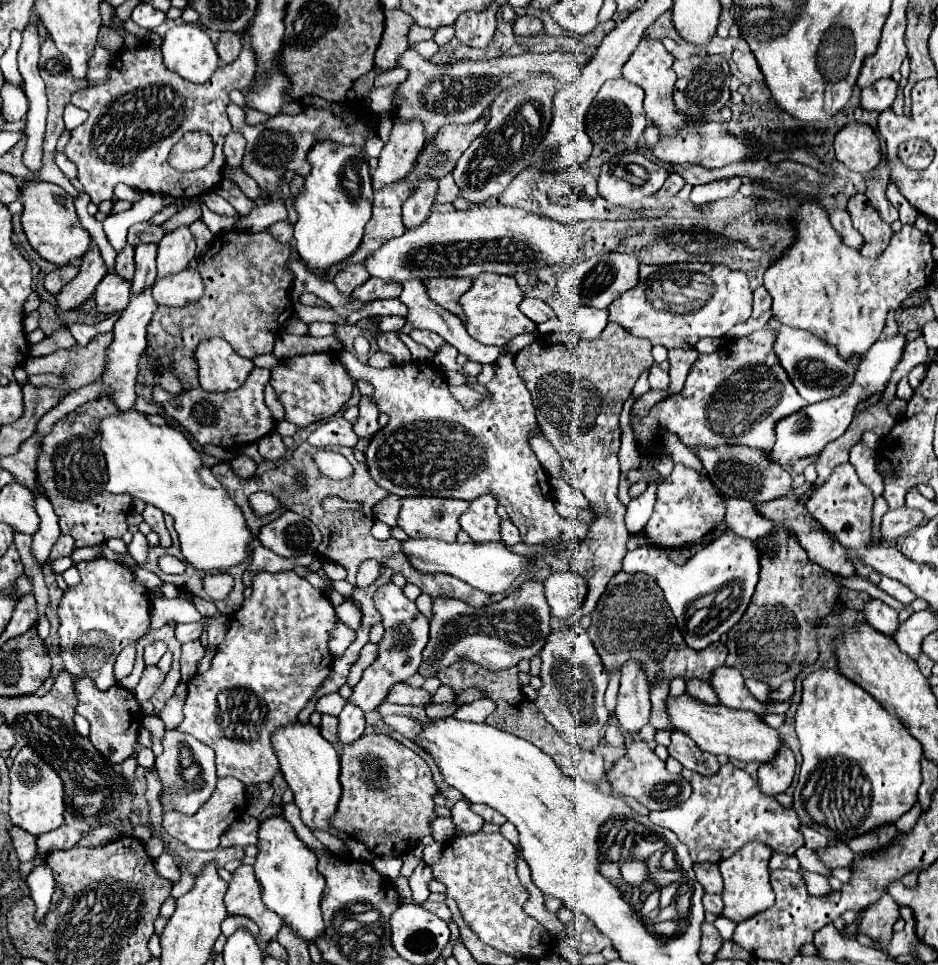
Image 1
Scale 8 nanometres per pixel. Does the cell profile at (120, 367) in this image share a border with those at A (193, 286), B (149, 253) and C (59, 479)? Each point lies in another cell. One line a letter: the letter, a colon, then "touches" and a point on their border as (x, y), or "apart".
A: touches (153, 297)
B: touches (140, 292)
C: touches (112, 402)

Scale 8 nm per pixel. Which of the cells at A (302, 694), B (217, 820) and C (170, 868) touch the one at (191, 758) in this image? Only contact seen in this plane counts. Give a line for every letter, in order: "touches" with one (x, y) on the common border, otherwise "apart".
A: touches (202, 743)
B: touches (198, 808)
C: apart

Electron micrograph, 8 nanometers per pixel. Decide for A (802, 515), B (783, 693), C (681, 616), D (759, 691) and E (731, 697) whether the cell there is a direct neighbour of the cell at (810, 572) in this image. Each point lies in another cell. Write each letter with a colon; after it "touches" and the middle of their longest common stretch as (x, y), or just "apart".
A: touches (805, 549)
B: touches (785, 681)
C: touches (754, 588)
D: touches (760, 681)
E: touches (736, 669)

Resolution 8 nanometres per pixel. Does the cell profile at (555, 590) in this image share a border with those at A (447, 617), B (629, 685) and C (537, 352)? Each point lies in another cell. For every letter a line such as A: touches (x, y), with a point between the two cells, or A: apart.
A: touches (546, 601)
B: apart
C: touches (585, 597)

